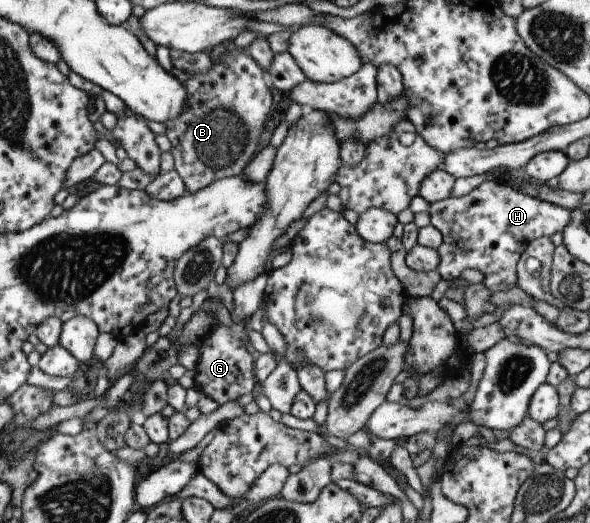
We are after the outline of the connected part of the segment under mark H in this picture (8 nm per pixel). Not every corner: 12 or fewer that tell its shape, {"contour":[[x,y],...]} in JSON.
{"contour":[[496,179],[430,203],[436,270],[464,268],[491,292],[516,285],[531,240],[565,208]]}

